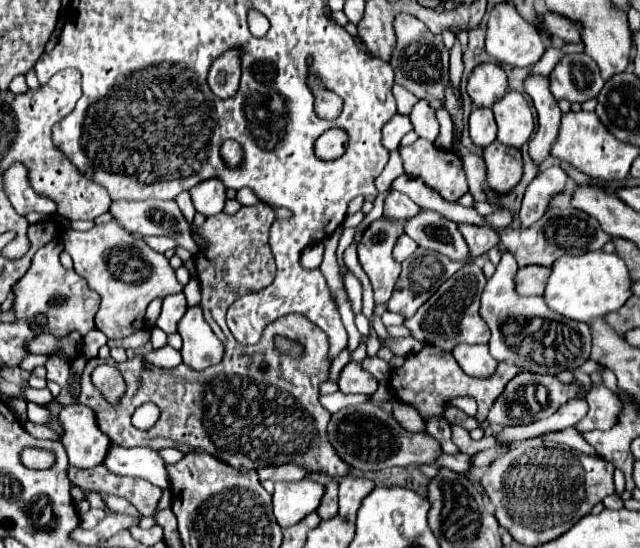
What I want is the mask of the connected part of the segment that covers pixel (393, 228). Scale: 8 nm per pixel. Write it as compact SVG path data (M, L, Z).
M393 219L373 221L359 241L359 263L371 279L375 291L375 303L387 303L391 299L401 265L391 257L397 237L403 235L403 223Z

